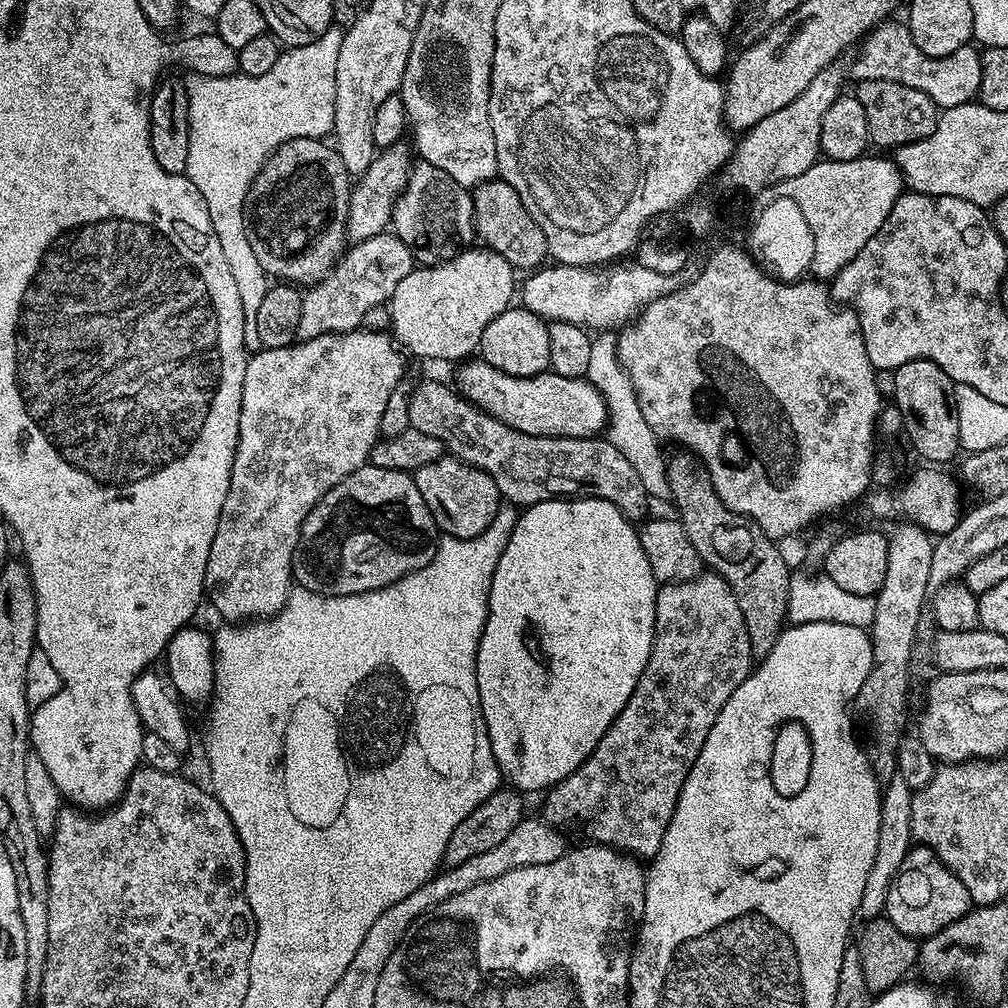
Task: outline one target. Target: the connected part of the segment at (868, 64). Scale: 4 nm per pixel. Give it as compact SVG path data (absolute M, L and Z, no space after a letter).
M896 18L877 24L859 45L860 57L852 64L853 81L885 80L886 82L902 82L902 86L914 86L914 90L922 90L926 98L930 98L943 110L971 104L977 99L982 82L981 53L969 46L954 50L954 54L945 56L927 56L914 46L907 23L896 21Z

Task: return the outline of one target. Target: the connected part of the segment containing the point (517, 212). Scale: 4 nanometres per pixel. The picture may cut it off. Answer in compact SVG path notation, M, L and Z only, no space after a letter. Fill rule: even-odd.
M497 178L479 184L478 187L471 189L471 194L474 202L476 235L482 241L483 247L496 251L516 270L536 270L549 259L546 234L542 234L542 226L534 222L522 198L518 198L518 190L514 190L514 186Z

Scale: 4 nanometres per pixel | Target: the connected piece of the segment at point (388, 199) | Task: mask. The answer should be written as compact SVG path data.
M401 142L383 149L371 167L355 181L348 207L349 241L355 242L376 236L391 225L392 211L408 184L408 175L412 173L414 163L413 149L409 145L408 149L406 145L407 143Z

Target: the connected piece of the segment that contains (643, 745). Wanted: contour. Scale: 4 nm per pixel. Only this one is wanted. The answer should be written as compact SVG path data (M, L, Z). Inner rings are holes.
M711 570L701 571L699 576L692 580L677 580L668 582L657 591L656 594L656 629L652 639L652 653L638 678L638 686L634 686L634 694L626 702L626 706L618 714L618 718L606 730L606 734L598 742L598 746L586 758L586 762L574 774L570 774L562 782L547 789L544 800L543 819L553 826L565 826L564 824L581 824L589 841L605 844L608 848L615 848L628 855L637 858L654 858L662 846L662 838L666 834L666 826L670 826L670 818L674 814L674 806L678 806L678 794L688 777L688 771L692 769L692 763L698 758L702 746L706 742L706 734L710 734L710 726L718 718L722 706L726 706L726 698L738 690L740 683L754 671L754 657L751 652L750 634L746 630L746 622L743 621L742 612L738 601L731 592L730 586L721 576Z

